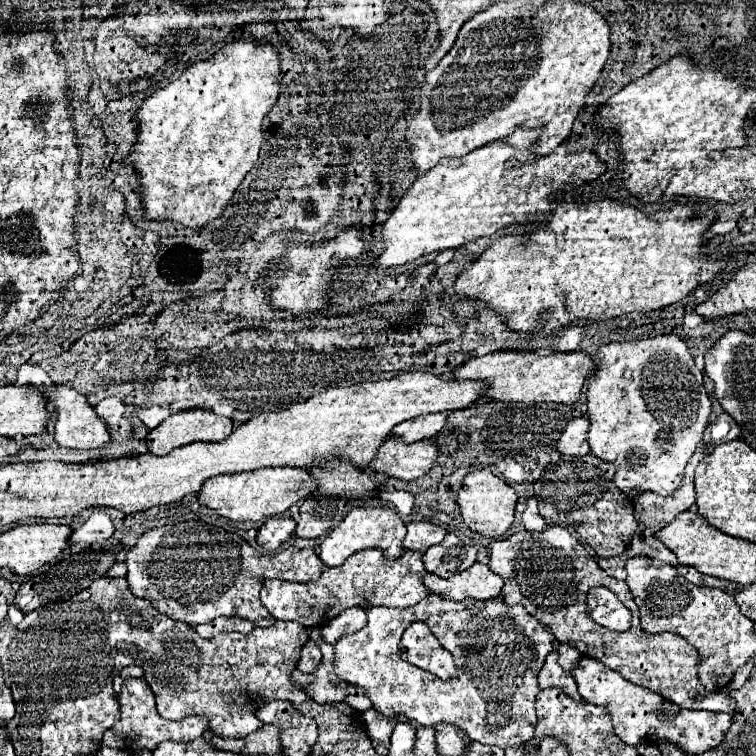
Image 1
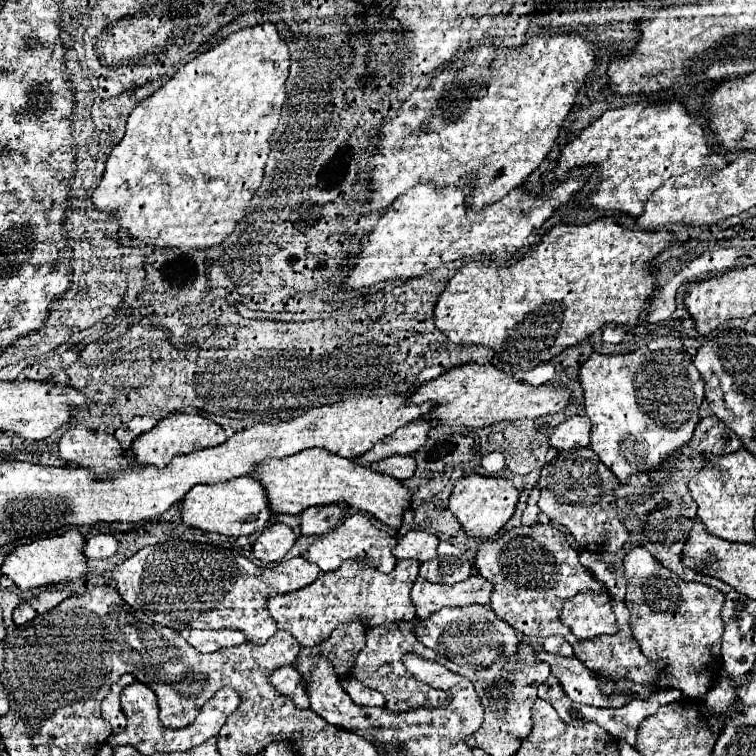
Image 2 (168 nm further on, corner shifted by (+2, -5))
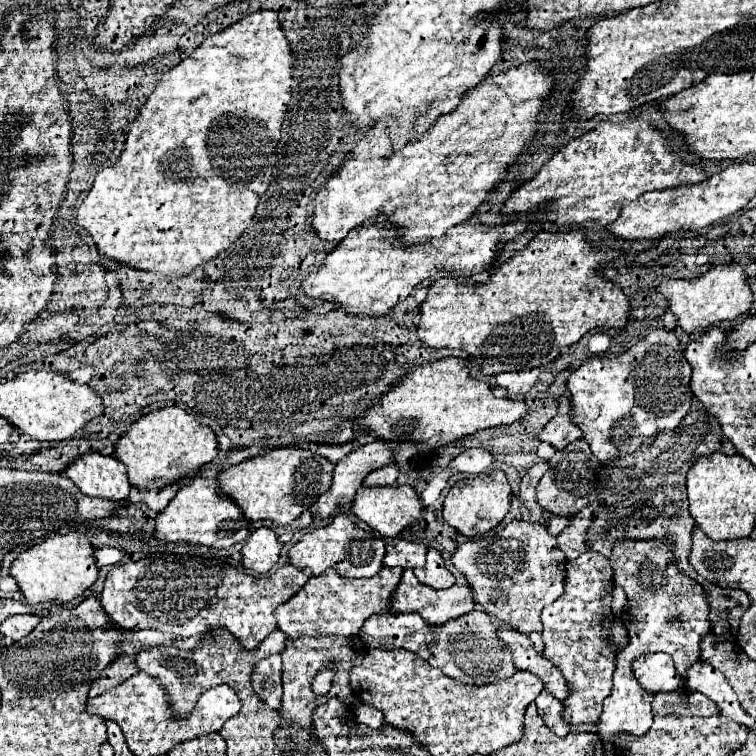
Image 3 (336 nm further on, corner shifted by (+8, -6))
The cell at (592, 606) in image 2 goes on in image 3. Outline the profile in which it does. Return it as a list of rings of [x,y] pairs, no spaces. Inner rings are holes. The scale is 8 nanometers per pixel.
[[[590,550],[568,562],[564,594],[542,610],[542,656],[554,662],[568,682],[570,694],[564,700],[564,722],[570,724],[570,732],[596,734],[602,702],[612,692],[612,674],[616,670],[616,650],[608,642],[610,626],[614,624],[610,610],[612,588],[614,580],[608,558]]]

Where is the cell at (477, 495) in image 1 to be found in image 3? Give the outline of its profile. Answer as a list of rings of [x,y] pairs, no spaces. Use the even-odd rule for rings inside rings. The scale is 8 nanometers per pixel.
[[[490,470],[482,476],[456,482],[444,500],[442,516],[460,534],[472,538],[476,534],[484,534],[494,526],[498,526],[506,516],[506,512],[510,510],[510,500],[512,500],[512,490],[506,480],[506,474],[502,470]]]

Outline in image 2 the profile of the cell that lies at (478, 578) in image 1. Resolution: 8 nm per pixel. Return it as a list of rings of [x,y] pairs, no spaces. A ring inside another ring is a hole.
[[[472,575],[462,583],[454,585],[438,585],[424,581],[422,577],[416,579],[412,587],[412,603],[416,605],[418,617],[428,617],[442,607],[458,607],[458,605],[488,605],[492,593],[492,583],[484,581],[480,575]]]

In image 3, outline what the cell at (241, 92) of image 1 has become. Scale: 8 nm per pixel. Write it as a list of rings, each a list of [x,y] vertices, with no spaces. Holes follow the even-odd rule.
[[[260,10],[244,20],[236,22],[234,26],[228,26],[222,32],[210,34],[200,48],[196,48],[190,58],[182,60],[174,70],[166,72],[156,86],[156,90],[148,96],[148,102],[142,106],[138,118],[132,122],[124,152],[116,160],[116,164],[104,168],[96,174],[90,194],[84,198],[80,210],[78,210],[78,226],[88,230],[92,236],[98,252],[110,260],[116,260],[120,264],[126,264],[128,268],[138,270],[150,270],[158,272],[162,276],[188,276],[194,272],[194,268],[206,264],[208,260],[216,258],[224,250],[228,250],[238,236],[244,234],[244,230],[250,226],[260,196],[268,190],[272,180],[272,168],[276,162],[276,146],[280,142],[280,126],[284,120],[284,112],[288,108],[288,102],[292,98],[292,50],[290,44],[282,32],[282,26],[278,22],[276,10]]]

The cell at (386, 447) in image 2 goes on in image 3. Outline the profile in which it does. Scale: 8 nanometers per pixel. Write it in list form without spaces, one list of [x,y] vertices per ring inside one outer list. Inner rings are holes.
[[[372,442],[372,444],[366,444],[362,448],[358,448],[356,452],[344,456],[336,466],[334,466],[334,476],[332,476],[332,486],[328,488],[326,494],[322,494],[316,504],[310,508],[312,514],[314,514],[314,520],[328,520],[330,516],[334,516],[334,512],[344,506],[346,502],[352,502],[354,500],[354,494],[358,490],[358,486],[362,486],[366,474],[370,474],[372,470],[378,470],[382,466],[388,466],[392,462],[392,448],[394,444],[392,442]]]

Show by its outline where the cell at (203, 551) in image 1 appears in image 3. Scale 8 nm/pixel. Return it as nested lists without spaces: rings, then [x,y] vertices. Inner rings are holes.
[[[152,554],[138,562],[114,566],[106,576],[100,604],[110,618],[110,624],[114,624],[114,628],[120,630],[154,628],[154,630],[170,632],[172,636],[196,636],[218,626],[232,632],[246,650],[254,650],[270,632],[276,630],[276,618],[272,616],[276,606],[290,600],[308,582],[310,576],[312,576],[310,570],[294,568],[292,564],[278,568],[270,576],[250,576],[238,572],[226,562],[218,562],[210,558],[206,560],[206,558],[178,556],[176,560],[172,558],[172,562],[166,564],[166,554]]]

